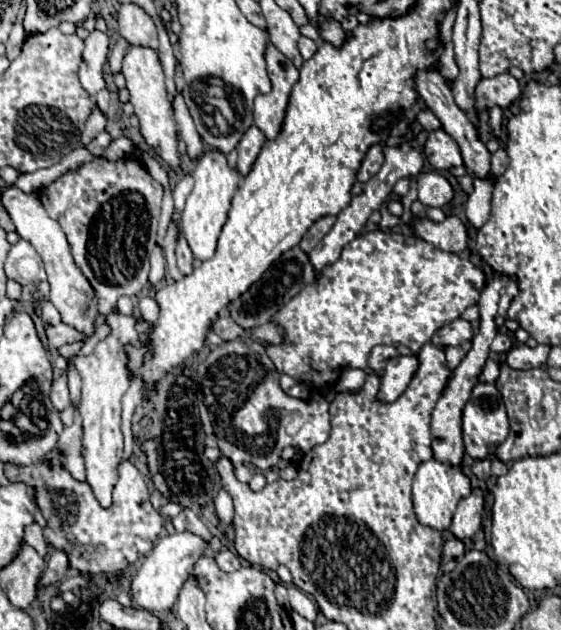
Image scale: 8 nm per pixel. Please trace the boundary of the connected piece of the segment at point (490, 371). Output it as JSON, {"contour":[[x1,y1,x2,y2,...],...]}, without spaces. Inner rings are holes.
{"contour":[[487,359,485,369,481,371,479,381,481,381,481,383,493,383,493,381,497,381,497,377,499,377,499,365,497,365,493,359]]}

